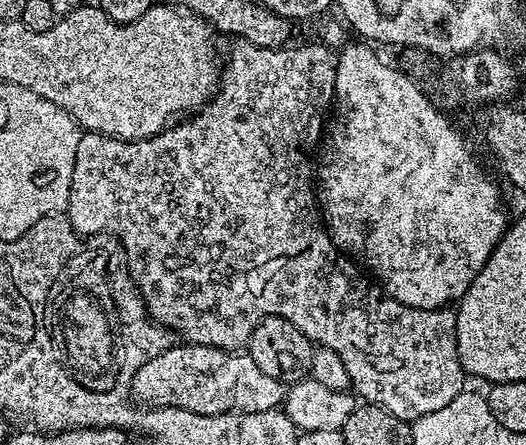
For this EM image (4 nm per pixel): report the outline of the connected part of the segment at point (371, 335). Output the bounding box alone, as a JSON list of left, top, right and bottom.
[66,39,466,422]

